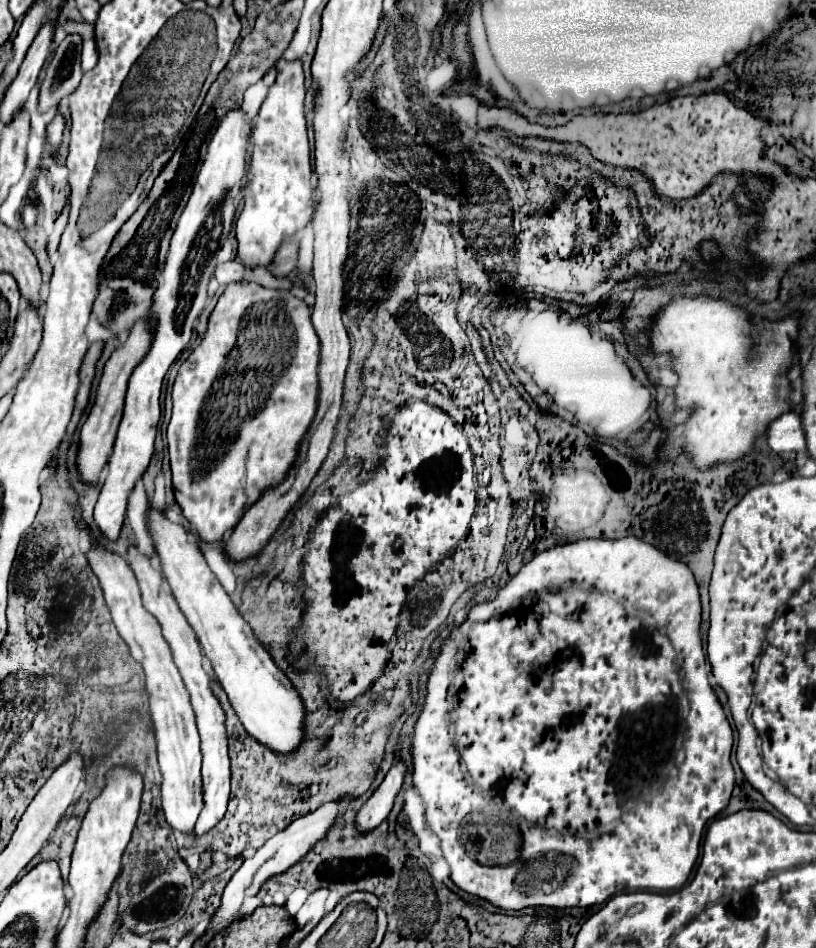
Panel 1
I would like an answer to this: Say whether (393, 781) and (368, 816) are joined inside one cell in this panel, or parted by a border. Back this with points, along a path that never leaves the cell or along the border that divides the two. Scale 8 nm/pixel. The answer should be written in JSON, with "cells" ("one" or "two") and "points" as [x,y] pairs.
{"cells":"one","points":[[365,815]]}

